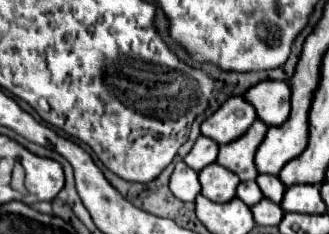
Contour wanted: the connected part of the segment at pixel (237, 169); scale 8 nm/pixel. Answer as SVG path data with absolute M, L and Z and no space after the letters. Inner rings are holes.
M256 119L254 125L236 141L228 145L220 145L220 153L216 163L234 171L242 181L252 181L258 177L254 165L254 153L266 135L268 125L262 119Z

